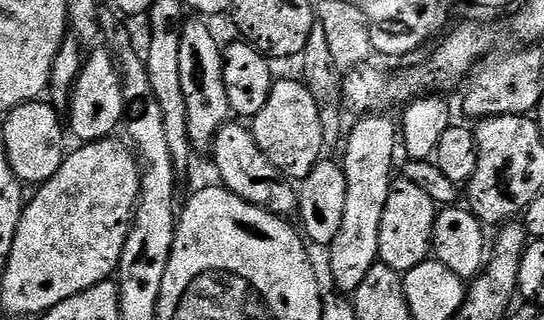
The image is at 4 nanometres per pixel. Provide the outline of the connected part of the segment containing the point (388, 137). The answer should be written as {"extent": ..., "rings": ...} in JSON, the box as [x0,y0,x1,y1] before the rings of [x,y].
{"extent":[329,114,397,294],"rings":[[[367,114],[355,125],[350,125],[349,133],[345,138],[345,145],[342,147],[343,160],[341,167],[345,174],[346,194],[344,217],[341,220],[341,228],[336,238],[329,245],[329,264],[331,274],[335,282],[334,287],[343,294],[353,294],[372,269],[378,263],[380,248],[381,219],[385,210],[386,199],[389,198],[389,190],[393,183],[393,162],[395,160],[395,140],[397,144],[397,124],[390,120],[387,114]]]}

